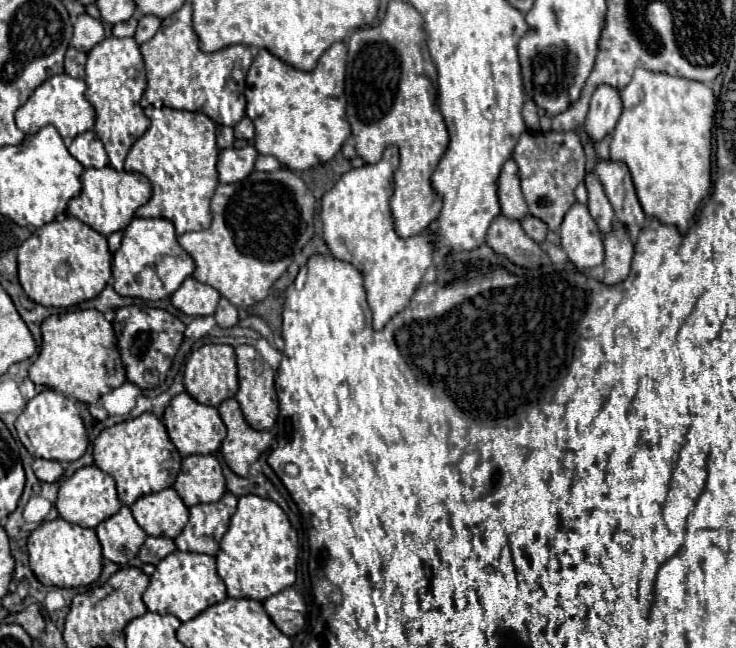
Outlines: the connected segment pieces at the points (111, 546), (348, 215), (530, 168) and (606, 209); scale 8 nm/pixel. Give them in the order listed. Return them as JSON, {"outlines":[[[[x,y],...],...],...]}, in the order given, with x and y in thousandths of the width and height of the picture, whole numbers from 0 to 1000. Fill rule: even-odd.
{"outlines":[[[[164,781],[164,787],[137,806],[129,821],[140,843],[140,858],[156,870],[181,864],[200,830],[197,818],[183,806],[175,781]]],[[[526,228],[520,244],[512,253],[496,253],[490,259],[480,259],[471,269],[461,275],[461,281],[439,302],[436,309],[436,340],[439,340],[439,367],[458,401],[469,401],[480,407],[496,435],[499,451],[499,469],[507,481],[507,509],[518,509],[537,485],[553,475],[561,451],[567,448],[577,417],[588,404],[588,367],[580,361],[569,361],[561,367],[542,367],[534,355],[534,336],[529,324],[529,309],[534,302],[534,269],[542,256],[542,238],[539,228]]],[[[711,204],[697,247],[705,256],[708,293],[719,330],[738,340],[746,355],[757,358],[765,333],[781,312],[781,290],[795,275],[795,238],[781,204]]],[[[798,269],[795,284],[798,284],[798,293],[800,293],[800,312],[798,312],[800,327],[808,336],[814,355],[819,361],[827,361],[830,352],[833,352],[833,321],[830,321],[827,309],[819,296],[819,287],[811,278],[811,272],[806,272],[806,269]]]]}

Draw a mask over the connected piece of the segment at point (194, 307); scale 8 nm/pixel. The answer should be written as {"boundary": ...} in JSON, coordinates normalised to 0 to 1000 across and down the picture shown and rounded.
{"boundary":[[[254,429],[246,444],[232,457],[238,475],[257,488],[284,488],[292,481],[300,454],[281,438],[268,435],[265,429]]]}

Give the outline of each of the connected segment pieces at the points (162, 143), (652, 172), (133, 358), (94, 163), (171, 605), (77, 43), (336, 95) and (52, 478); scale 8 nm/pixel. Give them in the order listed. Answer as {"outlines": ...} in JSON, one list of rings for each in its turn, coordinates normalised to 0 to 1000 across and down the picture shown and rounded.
{"outlines":[[[[201,164],[196,174],[205,182],[202,201],[181,222],[173,247],[173,265],[192,265],[208,287],[205,309],[186,324],[194,336],[227,336],[238,346],[240,364],[262,355],[279,355],[287,346],[284,312],[298,284],[295,278],[295,191],[273,173]]],[[[865,105],[860,123],[841,142],[841,148],[846,157],[846,176],[830,213],[830,244],[833,250],[852,253],[874,327],[893,336],[898,346],[914,346],[925,361],[933,361],[939,336],[966,290],[966,201],[971,179],[969,139],[952,127],[936,127],[933,120],[887,114]]],[[[167,472],[156,481],[156,515],[162,525],[162,543],[164,556],[173,571],[173,586],[186,593],[189,599],[205,599],[205,593],[197,586],[197,577],[202,571],[213,574],[216,590],[224,586],[227,571],[235,562],[235,552],[249,528],[251,500],[219,475],[194,475],[194,472]]],[[[118,201],[99,213],[94,235],[115,256],[115,259],[140,259],[148,253],[140,219],[132,213],[126,201]]],[[[238,849],[235,855],[224,858],[205,889],[205,898],[194,917],[194,929],[202,944],[213,948],[235,948],[246,960],[265,954],[279,938],[303,929],[308,923],[308,907],[295,886],[292,861],[284,855],[265,855],[265,852],[246,852]]],[[[110,22],[102,34],[102,49],[99,49],[99,62],[96,68],[110,77],[110,80],[121,80],[129,68],[135,68],[143,59],[143,43],[137,31],[124,28],[121,22]]],[[[466,65],[452,68],[436,90],[425,111],[409,111],[390,102],[363,77],[352,77],[336,111],[336,179],[346,191],[346,228],[352,238],[368,238],[393,262],[417,262],[433,250],[447,250],[477,210],[474,188],[469,182],[466,123],[471,102],[471,77]]],[[[48,710],[45,713],[45,728],[56,744],[77,744],[86,735],[86,719],[77,710]]]]}

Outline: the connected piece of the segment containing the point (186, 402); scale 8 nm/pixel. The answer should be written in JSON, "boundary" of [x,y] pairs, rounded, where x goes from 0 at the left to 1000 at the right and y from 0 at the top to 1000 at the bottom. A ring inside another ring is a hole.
{"boundary":[[[246,605],[232,617],[232,623],[224,630],[221,651],[224,651],[224,660],[230,667],[232,682],[238,685],[238,691],[243,694],[246,704],[289,701],[292,694],[298,694],[298,688],[300,688],[300,682],[303,682],[303,676],[308,670],[306,654],[303,654],[300,642],[298,642],[298,633],[292,627],[270,623],[254,605]]]}

